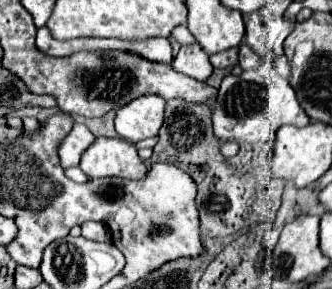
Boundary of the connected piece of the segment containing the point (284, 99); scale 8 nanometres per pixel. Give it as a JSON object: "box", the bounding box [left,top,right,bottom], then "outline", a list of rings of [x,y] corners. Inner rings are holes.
{"box":[213,68,309,142],"outline":[[[255,68],[249,72],[243,72],[241,76],[225,76],[215,100],[213,110],[213,128],[215,136],[221,142],[233,140],[233,142],[273,142],[277,130],[283,124],[293,126],[307,126],[309,118],[299,106],[293,88],[285,78],[275,74],[267,68]]]}

